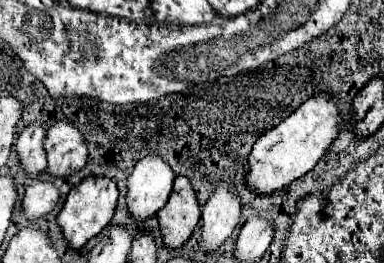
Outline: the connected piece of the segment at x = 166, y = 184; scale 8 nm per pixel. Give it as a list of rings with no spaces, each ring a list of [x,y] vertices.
[[[160,156],[142,158],[128,176],[126,210],[138,222],[154,216],[172,192],[174,172]]]

